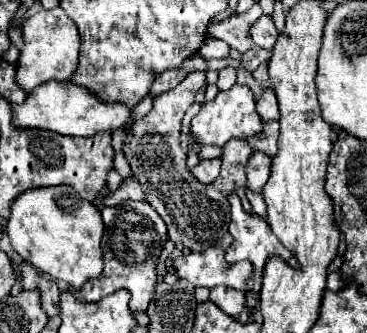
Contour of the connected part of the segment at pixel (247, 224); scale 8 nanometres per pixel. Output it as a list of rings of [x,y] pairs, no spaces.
[[[236,193],[228,195],[228,201],[230,201],[230,207],[232,207],[230,235],[232,235],[234,241],[232,241],[232,245],[226,249],[226,261],[228,261],[228,263],[236,263],[236,261],[242,261],[242,259],[248,259],[248,261],[252,263],[254,273],[252,273],[252,277],[248,279],[248,291],[252,291],[252,293],[258,295],[258,291],[260,291],[260,275],[262,275],[264,263],[268,261],[270,255],[276,255],[276,257],[284,259],[286,263],[292,263],[294,267],[296,267],[298,261],[294,261],[294,255],[276,239],[276,235],[274,235],[272,229],[268,227],[266,219],[262,219],[262,217],[258,217],[258,215],[254,215],[254,213],[250,213],[250,215],[244,213],[242,203],[240,203],[240,197],[238,197]]]

